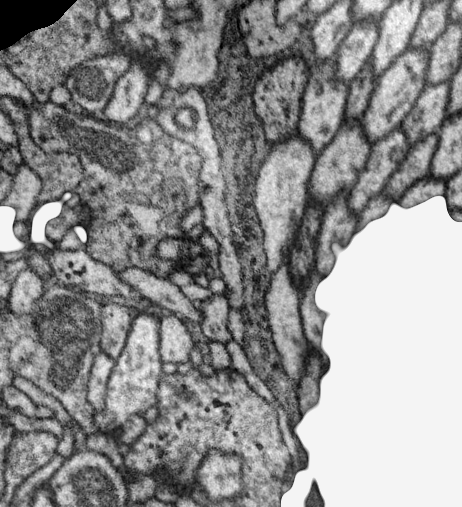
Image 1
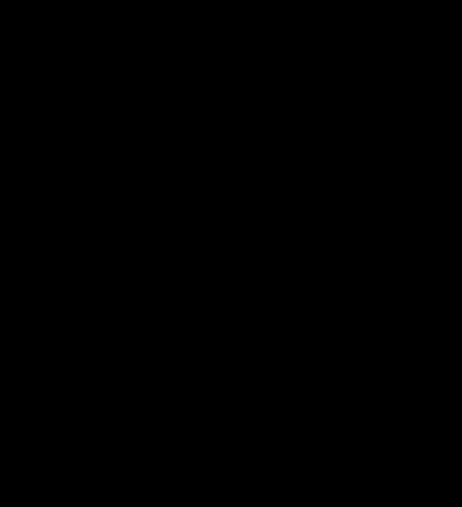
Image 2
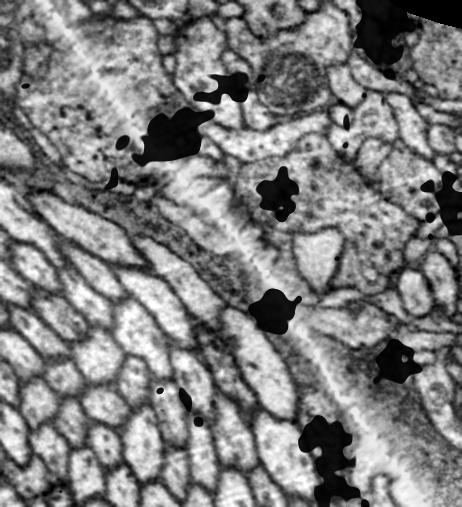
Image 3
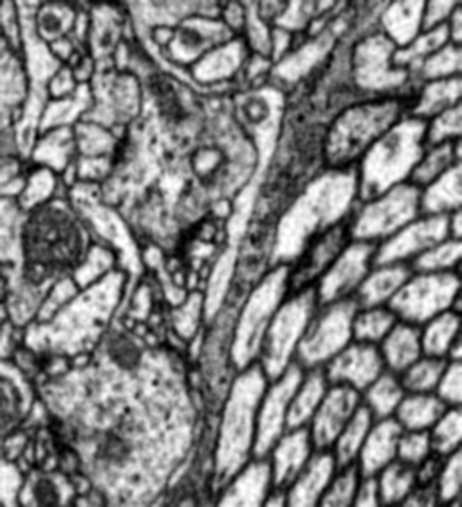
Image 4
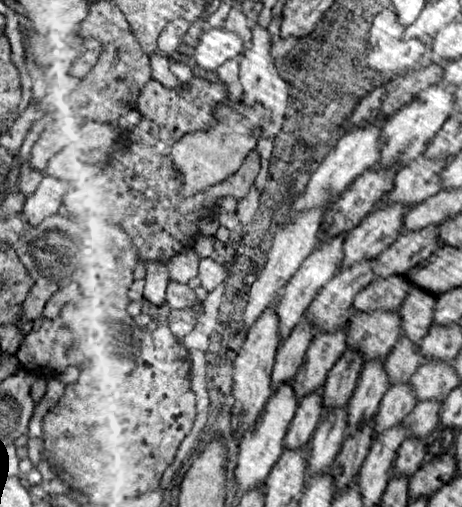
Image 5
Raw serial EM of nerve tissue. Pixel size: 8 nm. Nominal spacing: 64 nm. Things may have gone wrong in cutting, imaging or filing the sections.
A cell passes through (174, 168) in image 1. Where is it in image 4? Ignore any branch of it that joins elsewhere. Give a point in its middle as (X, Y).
(153, 186)

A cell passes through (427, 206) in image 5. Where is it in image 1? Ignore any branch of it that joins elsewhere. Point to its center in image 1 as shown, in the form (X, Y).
(386, 156)

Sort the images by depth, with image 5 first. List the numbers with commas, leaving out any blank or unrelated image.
5, 3, 4, 1

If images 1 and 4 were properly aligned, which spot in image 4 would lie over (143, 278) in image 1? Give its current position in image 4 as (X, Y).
(142, 234)

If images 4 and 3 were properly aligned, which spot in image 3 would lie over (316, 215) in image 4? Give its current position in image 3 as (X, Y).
(247, 351)

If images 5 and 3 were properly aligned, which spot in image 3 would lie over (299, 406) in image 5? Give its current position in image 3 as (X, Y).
(60, 277)

